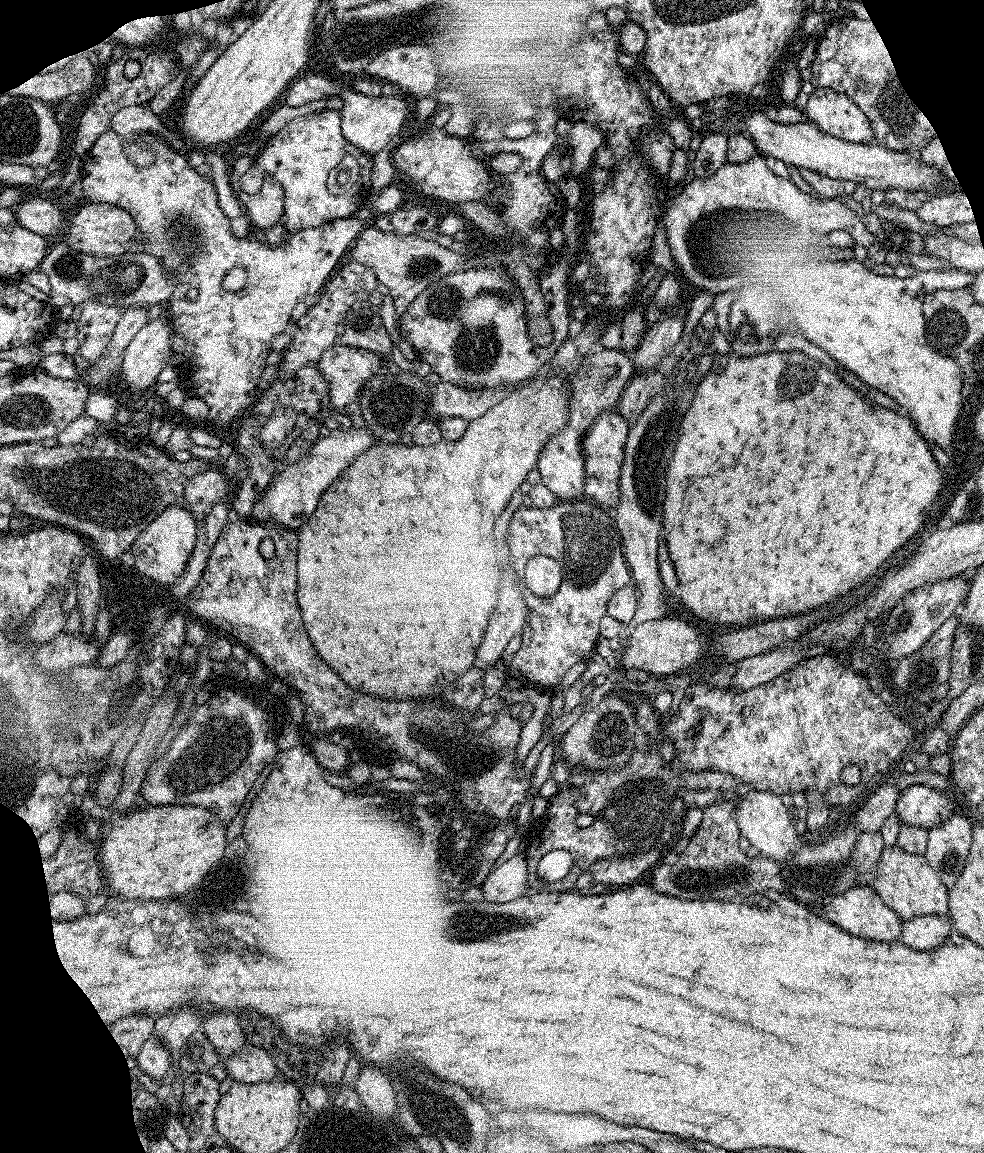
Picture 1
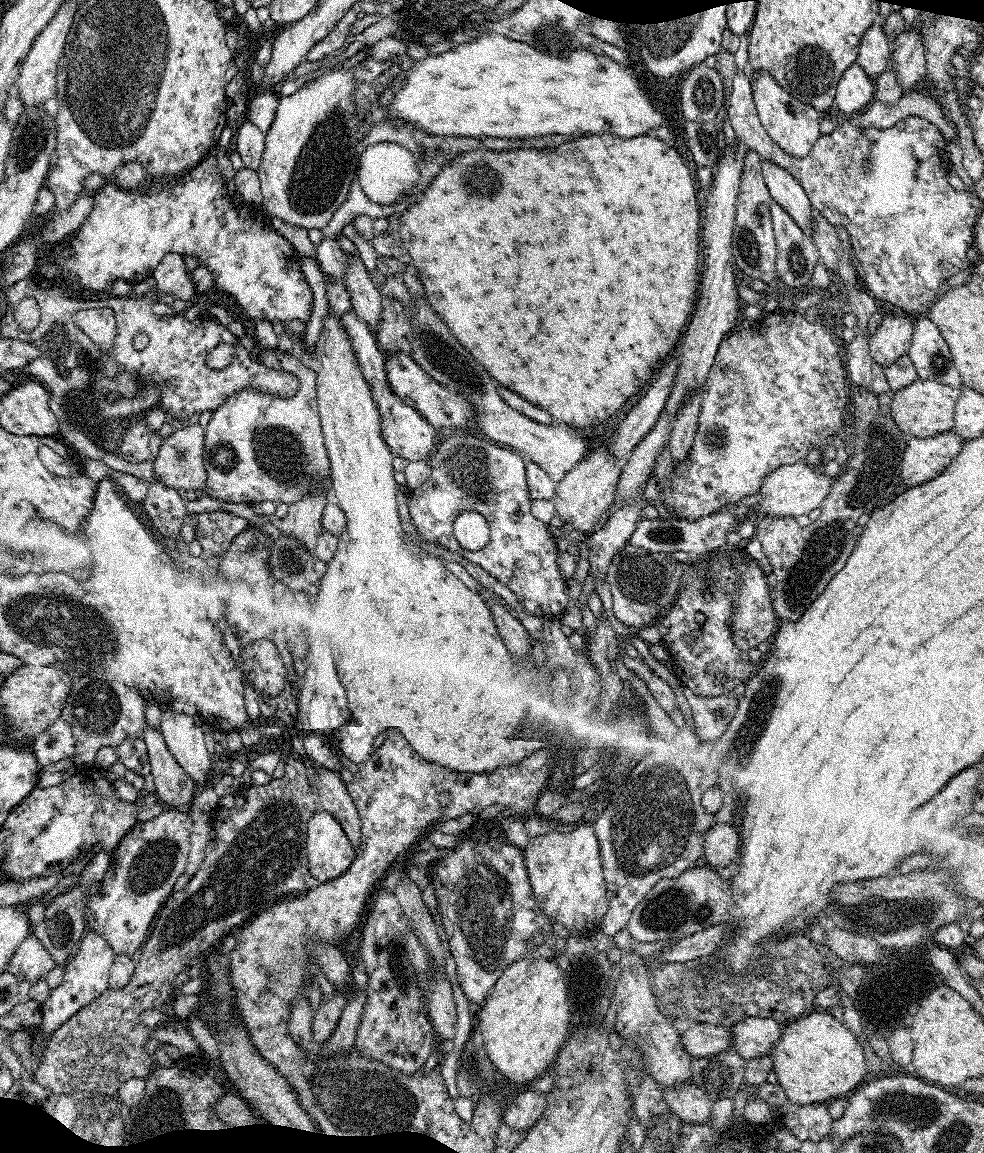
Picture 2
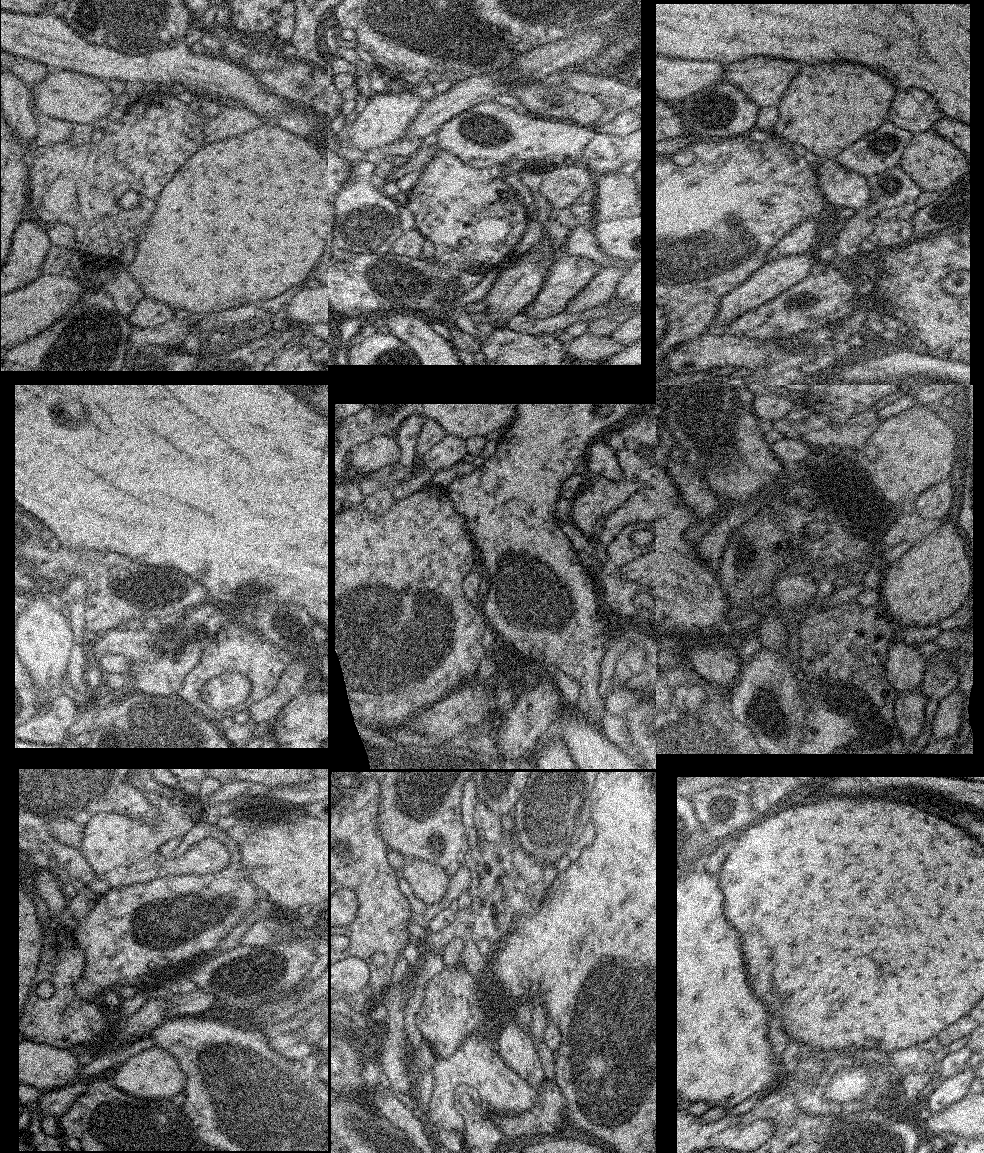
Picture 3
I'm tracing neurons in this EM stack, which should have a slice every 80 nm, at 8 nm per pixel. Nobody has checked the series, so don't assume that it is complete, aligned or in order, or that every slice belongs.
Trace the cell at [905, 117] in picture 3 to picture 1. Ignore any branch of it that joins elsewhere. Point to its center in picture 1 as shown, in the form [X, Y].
[919, 934]

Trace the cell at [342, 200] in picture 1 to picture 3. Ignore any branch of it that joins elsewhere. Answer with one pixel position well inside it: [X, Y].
[498, 1089]

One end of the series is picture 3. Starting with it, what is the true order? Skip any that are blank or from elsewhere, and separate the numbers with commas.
3, 2, 1

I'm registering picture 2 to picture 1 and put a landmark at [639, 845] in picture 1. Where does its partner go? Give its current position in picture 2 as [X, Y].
[747, 603]

